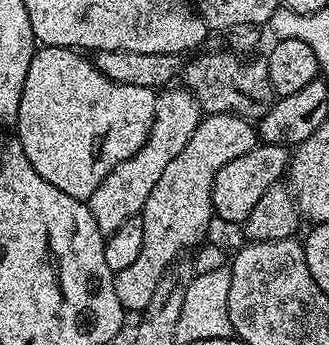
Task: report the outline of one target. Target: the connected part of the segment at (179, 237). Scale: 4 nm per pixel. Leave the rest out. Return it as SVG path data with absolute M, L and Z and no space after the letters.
M210 113L202 116L199 127L187 139L187 147L167 163L159 183L147 195L147 203L139 216L143 219L143 248L139 255L123 271L114 273L115 295L127 311L140 311L147 307L159 279L174 261L182 256L184 249L193 249L205 241L205 232L215 214L213 211L213 184L215 175L227 167L231 159L247 155L259 143L259 133L248 117L234 113Z

